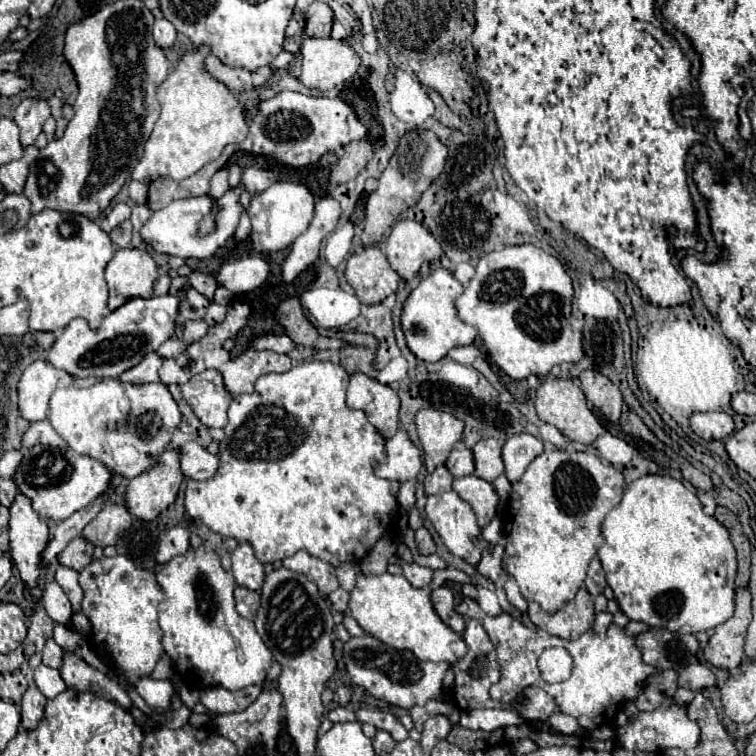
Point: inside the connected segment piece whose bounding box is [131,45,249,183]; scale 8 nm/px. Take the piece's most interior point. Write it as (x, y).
(199, 115)

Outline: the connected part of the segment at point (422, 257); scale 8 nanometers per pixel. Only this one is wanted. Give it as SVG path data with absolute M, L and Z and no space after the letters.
M397 221L387 243L385 255L391 267L399 273L401 279L411 279L419 273L425 261L435 261L443 257L439 241L417 221Z

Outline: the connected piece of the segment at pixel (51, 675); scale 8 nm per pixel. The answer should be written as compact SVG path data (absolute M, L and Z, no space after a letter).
M39 665L35 669L35 685L39 687L39 691L47 699L53 699L55 695L59 695L59 693L63 693L67 689L67 685L61 679L59 669L51 669L47 665Z

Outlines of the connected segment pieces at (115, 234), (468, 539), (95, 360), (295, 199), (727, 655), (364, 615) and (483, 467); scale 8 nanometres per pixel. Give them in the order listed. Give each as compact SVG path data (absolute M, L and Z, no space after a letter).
M123 221L109 235L117 247L127 247L131 243L131 221Z
M447 491L447 493L439 493L439 495L429 495L425 513L427 513L429 521L433 523L433 527L437 529L437 533L441 535L445 547L453 555L465 559L467 563L477 565L477 561L481 559L481 549L485 547L485 539L481 535L481 527L477 525L473 507L465 499L459 499L459 495L455 495L455 491Z
M191 285L179 289L175 295L153 295L149 299L133 297L119 309L111 311L99 329L91 329L87 319L73 319L57 337L47 361L65 369L77 377L119 377L127 369L135 367L147 353L157 351L175 331L175 325L185 327L187 321L199 321L205 317L211 301L195 291Z
M291 181L273 183L261 195L249 195L249 217L251 217L251 241L259 253L273 253L289 247L311 223L313 219L313 193Z
M737 589L735 615L713 629L709 645L705 647L705 659L719 669L735 669L743 661L743 639L751 623L751 593Z
M359 575L357 585L351 591L349 609L357 623L373 637L381 639L389 647L413 651L413 655L421 661L431 663L457 663L465 655L463 637L451 627L447 627L439 615L435 615L435 607L431 607L431 589L415 589L403 575Z
M483 439L473 447L475 475L485 481L495 481L503 475L503 459L499 455L501 443L497 439Z

